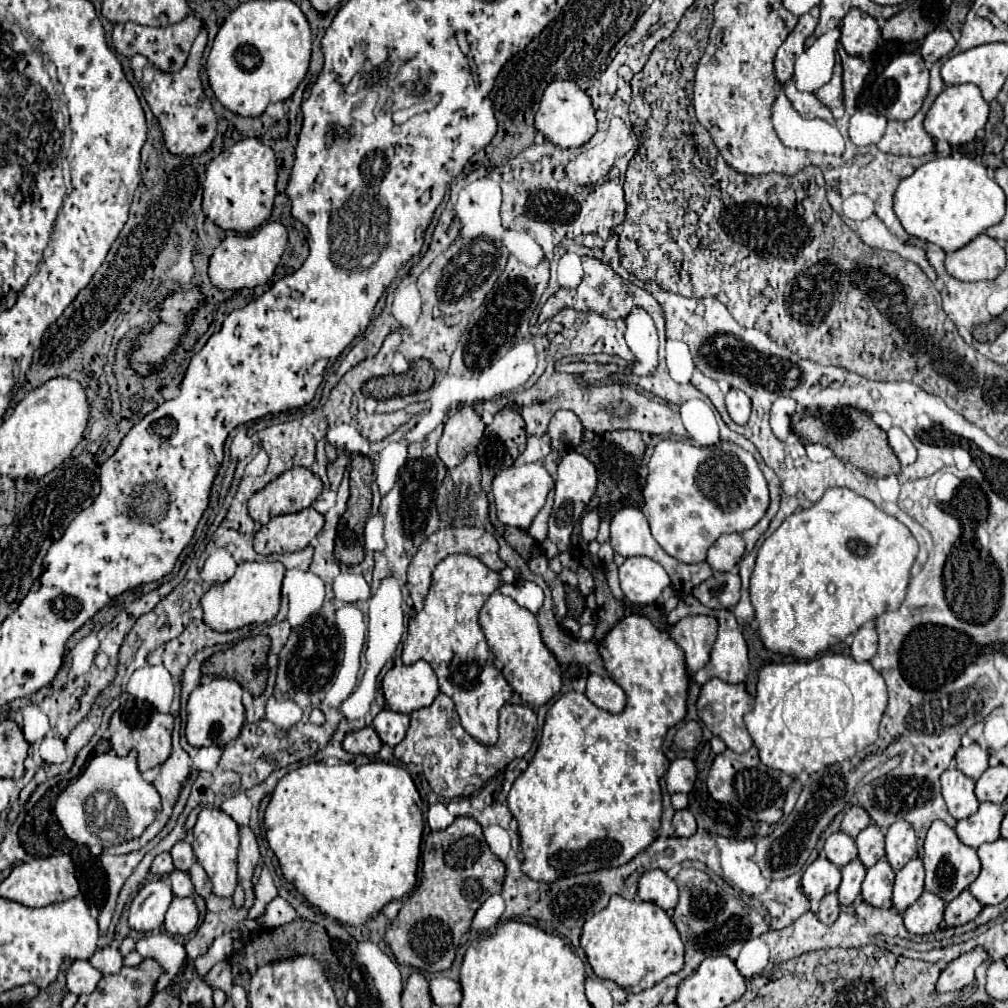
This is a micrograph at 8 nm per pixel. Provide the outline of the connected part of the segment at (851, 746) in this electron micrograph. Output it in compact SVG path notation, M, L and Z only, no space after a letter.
M861 626L857 634L850 634L843 640L850 641L850 654L857 662L845 654L825 654L809 662L767 664L759 670L755 708L745 714L743 720L765 766L783 770L791 776L799 776L803 770L813 774L825 766L853 758L865 746L877 740L877 728L889 698L883 676L871 666L871 662L865 662L877 652L877 630L871 626Z

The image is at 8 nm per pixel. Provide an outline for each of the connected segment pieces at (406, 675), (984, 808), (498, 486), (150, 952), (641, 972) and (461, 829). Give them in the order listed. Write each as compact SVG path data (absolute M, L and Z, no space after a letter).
M417 660L411 666L393 666L385 674L381 686L387 706L403 714L411 714L419 708L431 706L431 702L439 694L437 676L431 664L425 660Z
M983 802L973 816L957 822L955 832L959 840L969 848L979 848L985 842L995 842L999 838L999 824L1003 820L1003 812L1003 806Z
M541 462L511 466L511 468L503 470L501 474L497 474L493 478L493 484L491 484L491 490L495 496L495 506L497 506L497 518L507 526L529 530L533 518L543 508L545 498L553 486L555 486L553 476L545 470L545 466Z
M153 934L153 936L145 936L145 938L137 940L137 952L143 958L155 960L163 968L163 974L157 980L153 994L165 990L169 986L169 982L187 964L185 946L181 942L173 942L173 938L167 934Z
M611 896L609 904L583 924L581 948L599 978L613 980L625 992L653 988L665 976L683 968L683 942L673 920L655 904Z
M457 816L445 830L431 832L425 840L421 860L421 884L403 902L399 916L391 922L385 934L385 940L399 964L413 966L421 972L443 972L451 966L463 934L471 928L477 908L487 896L501 892L505 866L487 846L481 824L469 816Z

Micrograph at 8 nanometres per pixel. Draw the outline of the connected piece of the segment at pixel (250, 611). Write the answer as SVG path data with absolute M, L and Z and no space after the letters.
M243 562L237 566L237 572L223 584L211 586L203 598L203 622L217 632L239 630L247 624L271 622L279 612L281 602L281 580L285 566L281 562Z

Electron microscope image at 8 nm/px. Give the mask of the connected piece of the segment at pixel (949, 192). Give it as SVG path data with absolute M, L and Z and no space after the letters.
M955 150L947 157L919 166L899 184L895 192L895 214L911 236L937 244L945 252L955 252L1003 218L1005 194L987 176L979 160Z

